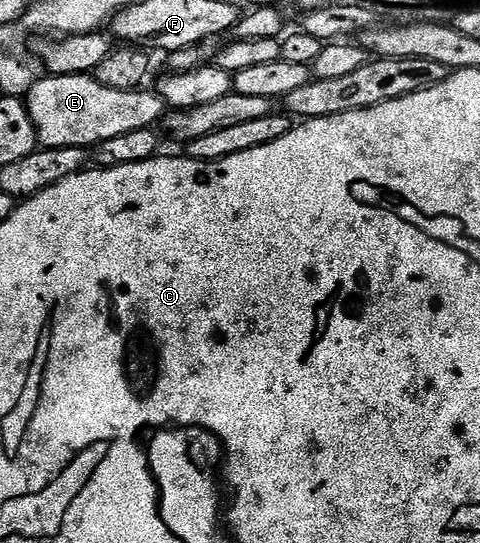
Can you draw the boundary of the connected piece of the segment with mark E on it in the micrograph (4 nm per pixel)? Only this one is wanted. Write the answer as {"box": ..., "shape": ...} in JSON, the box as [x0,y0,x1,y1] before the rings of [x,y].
{"box":[26,73,166,149],"shape":[[[75,73],[74,75],[44,75],[32,84],[26,95],[28,114],[36,128],[36,140],[45,149],[84,149],[94,147],[106,139],[114,139],[114,135],[122,135],[126,131],[153,128],[165,116],[166,106],[159,93],[147,88],[115,89],[98,83],[95,76]]]}

